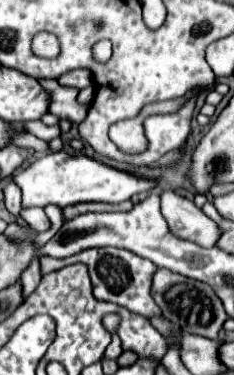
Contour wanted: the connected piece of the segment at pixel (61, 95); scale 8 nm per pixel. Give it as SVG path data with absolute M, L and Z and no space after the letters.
M40 79L40 85L44 87L44 91L50 95L50 103L48 103L48 113L56 115L60 121L68 119L70 123L80 123L86 117L88 105L80 105L76 101L78 89L62 89L56 81L52 79Z

